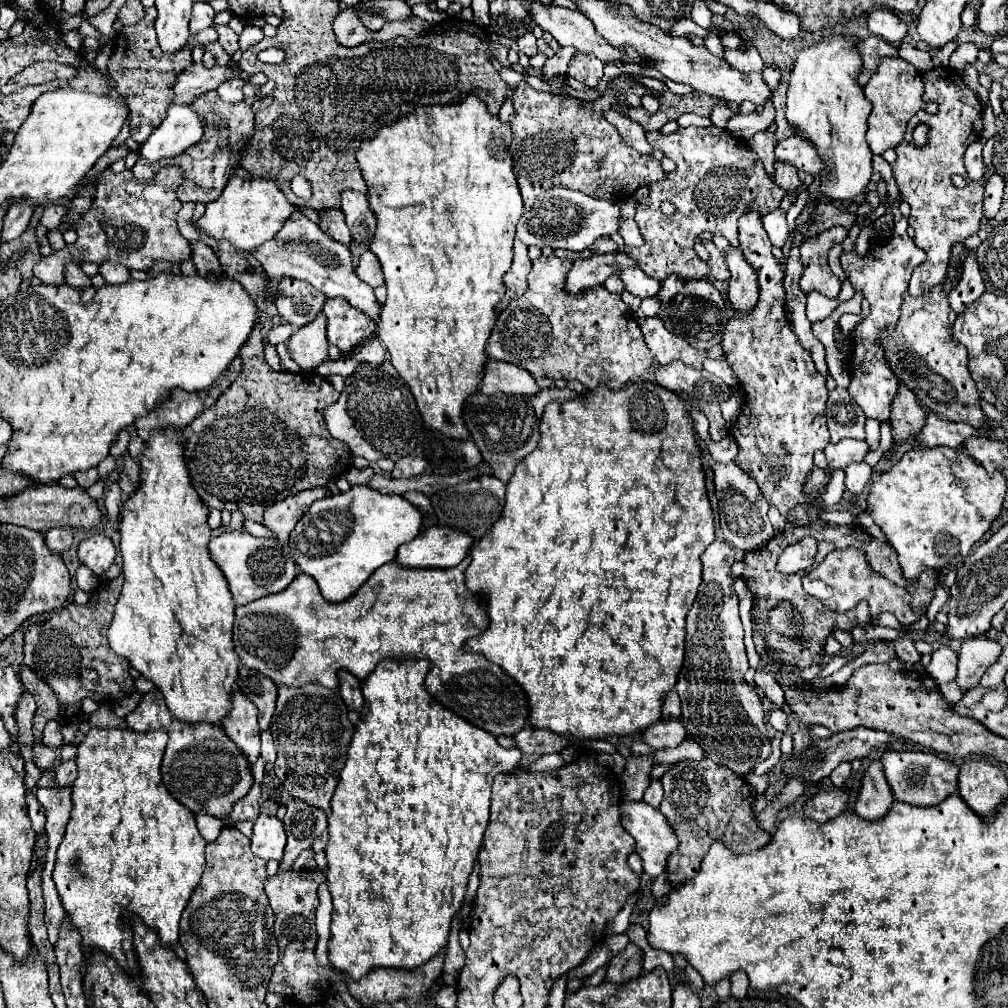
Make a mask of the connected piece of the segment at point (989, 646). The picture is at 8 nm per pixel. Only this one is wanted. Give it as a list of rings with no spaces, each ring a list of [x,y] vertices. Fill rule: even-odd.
[[[982,637],[964,639],[958,651],[956,683],[964,691],[976,687],[980,677],[986,673],[986,669],[998,661],[1000,651],[1002,647],[994,639],[982,639]]]

